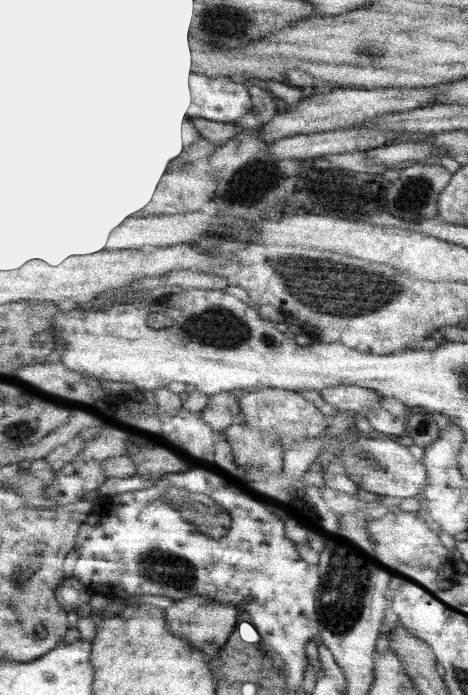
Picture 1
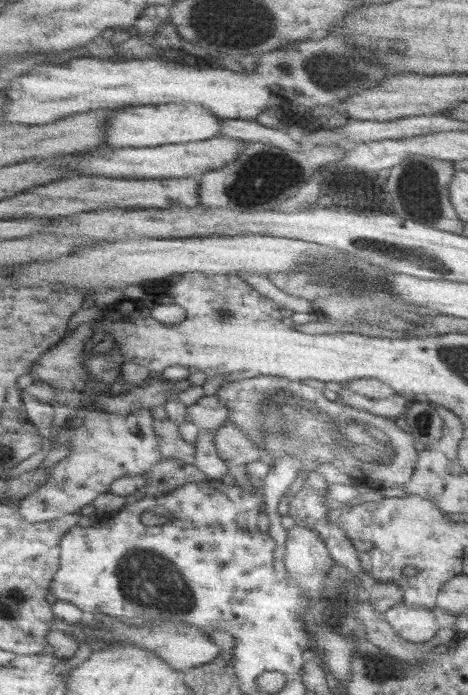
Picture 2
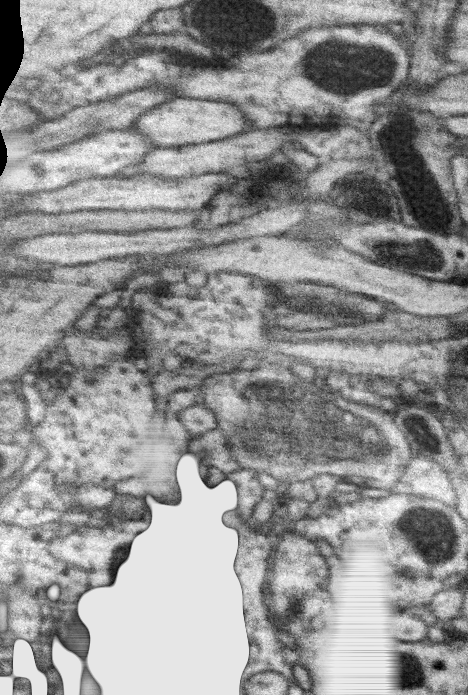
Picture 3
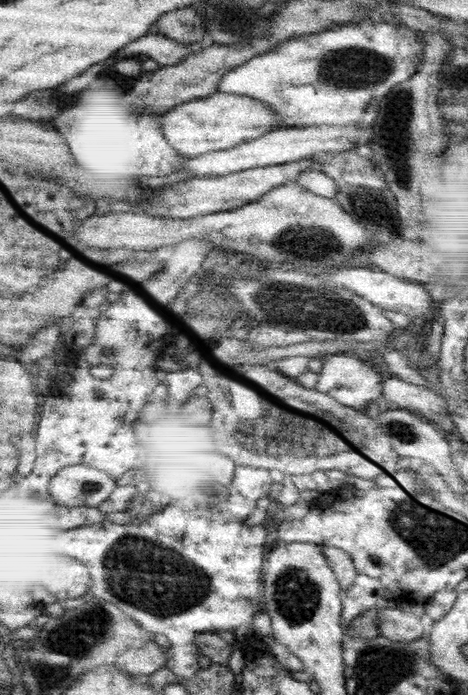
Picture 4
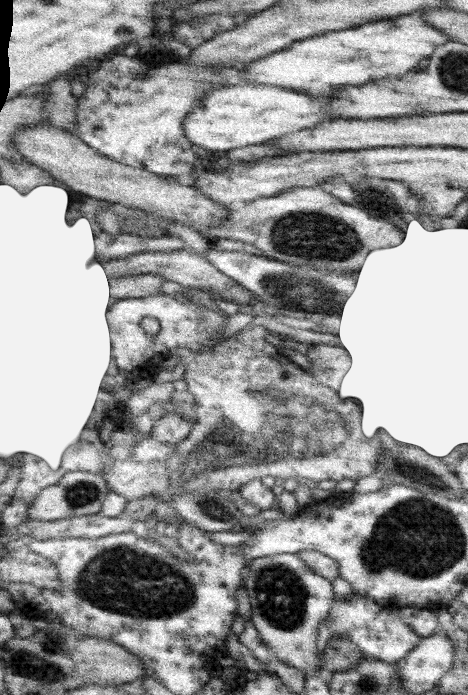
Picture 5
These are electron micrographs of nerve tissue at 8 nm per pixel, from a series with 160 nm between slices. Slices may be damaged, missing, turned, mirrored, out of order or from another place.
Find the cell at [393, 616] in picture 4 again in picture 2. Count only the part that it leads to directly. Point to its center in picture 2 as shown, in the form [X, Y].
[418, 625]

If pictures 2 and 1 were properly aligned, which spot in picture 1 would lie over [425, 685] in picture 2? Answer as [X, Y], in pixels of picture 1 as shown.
[428, 679]

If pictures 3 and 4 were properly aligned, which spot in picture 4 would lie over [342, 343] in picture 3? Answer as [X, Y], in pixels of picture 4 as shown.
[337, 350]

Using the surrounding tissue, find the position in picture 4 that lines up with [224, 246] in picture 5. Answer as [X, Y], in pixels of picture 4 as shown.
[216, 257]

